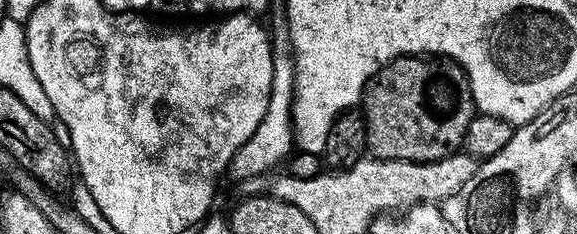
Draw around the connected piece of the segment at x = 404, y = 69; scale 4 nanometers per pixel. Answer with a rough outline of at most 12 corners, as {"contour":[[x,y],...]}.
{"contour":[[403,54],[362,94],[375,160],[459,151],[476,115],[454,60]]}

